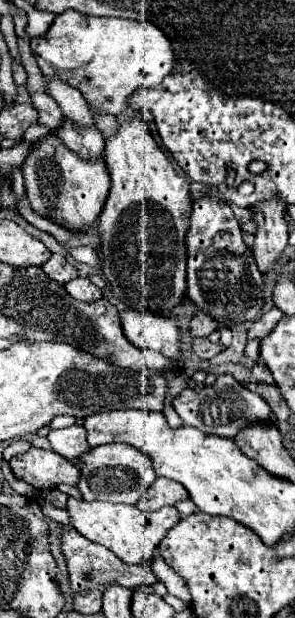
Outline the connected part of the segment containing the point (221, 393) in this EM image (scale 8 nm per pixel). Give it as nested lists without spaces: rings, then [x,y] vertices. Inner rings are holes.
[[[219,375],[213,385],[209,385],[203,391],[193,391],[193,389],[183,389],[175,399],[173,399],[173,409],[177,415],[183,419],[185,425],[197,427],[203,433],[211,435],[221,435],[221,437],[233,437],[241,431],[241,427],[257,423],[257,419],[265,419],[265,423],[273,423],[271,411],[265,401],[259,399],[259,395],[251,393],[247,387],[243,387],[239,381],[235,381],[231,375]]]

